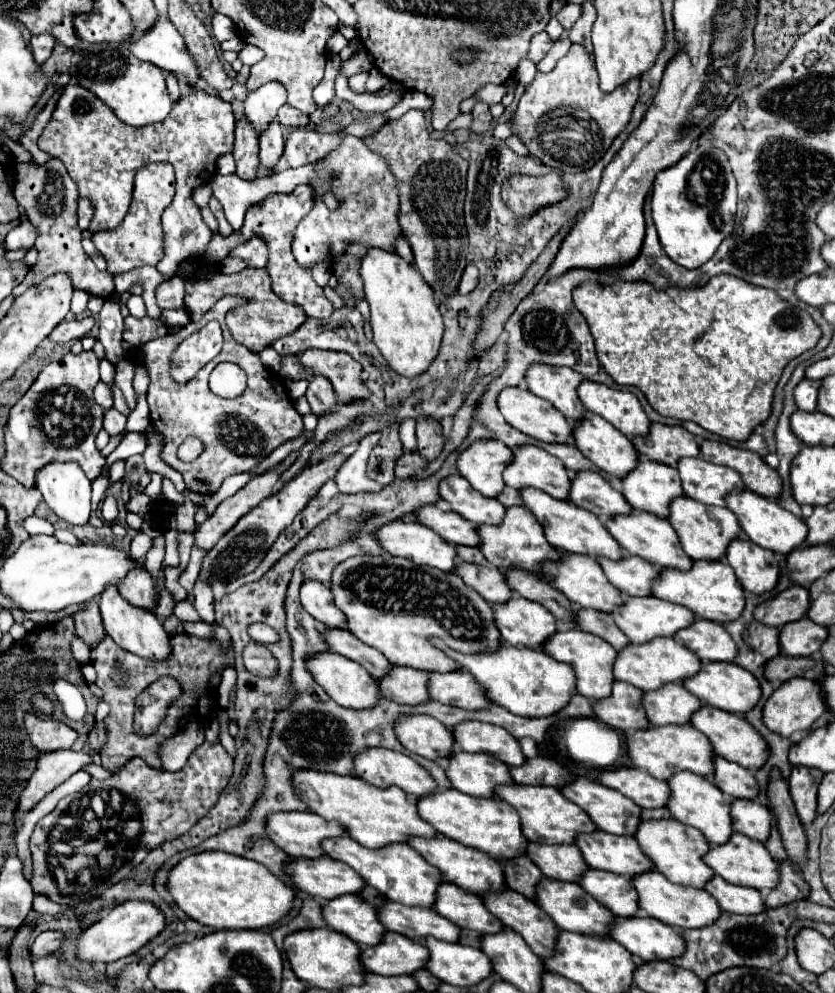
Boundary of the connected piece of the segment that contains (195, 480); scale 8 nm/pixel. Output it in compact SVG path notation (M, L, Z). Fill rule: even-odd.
M222 297L198 323L188 323L180 331L170 331L160 339L152 339L144 343L144 347L138 347L136 351L136 361L144 363L144 369L150 375L150 387L146 399L150 405L150 423L160 431L164 439L160 459L182 473L188 489L204 495L216 493L218 485L232 473L250 471L252 467L258 465L258 461L270 455L270 451L274 451L280 443L298 437L304 429L302 417L298 415L292 401L288 399L284 381L278 379L270 369L266 369L256 353L246 351L246 347L242 347L240 343L234 343L234 337L226 327L224 315L240 301L242 299L238 297ZM210 319L220 321L224 331L224 347L210 363L206 363L198 371L194 379L180 385L170 375L172 351L180 345L180 341L184 341L188 335L202 329ZM220 361L232 361L248 375L248 387L236 399L218 397L208 387L208 375ZM186 437L198 437L204 443L204 451L190 463L180 461L176 455L178 447Z

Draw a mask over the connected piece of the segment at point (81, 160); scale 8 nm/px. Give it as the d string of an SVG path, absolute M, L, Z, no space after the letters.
M66 85L52 121L38 139L38 147L52 157L58 157L78 185L78 195L92 201L92 233L114 229L122 223L132 199L134 175L138 169L154 161L170 163L176 171L176 197L164 211L166 257L156 265L156 269L170 279L182 261L190 259L190 255L202 255L212 239L212 231L206 227L200 209L192 201L192 191L210 183L216 173L216 159L232 151L234 123L236 119L228 101L192 87L188 95L174 103L162 123L130 127L128 123L122 123L102 99L92 95L92 91L78 85Z

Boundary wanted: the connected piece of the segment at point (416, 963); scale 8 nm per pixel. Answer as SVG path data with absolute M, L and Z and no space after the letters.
M386 931L382 941L360 951L360 963L366 971L378 975L412 975L428 961L428 951L420 941Z

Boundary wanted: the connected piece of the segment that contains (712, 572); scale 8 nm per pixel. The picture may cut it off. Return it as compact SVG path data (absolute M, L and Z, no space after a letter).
M708 559L692 561L690 571L662 567L658 577L654 577L652 595L688 607L700 619L710 619L710 621L720 621L720 623L738 619L744 609L742 587L738 585L734 569L724 559L720 559L720 561L708 561Z

